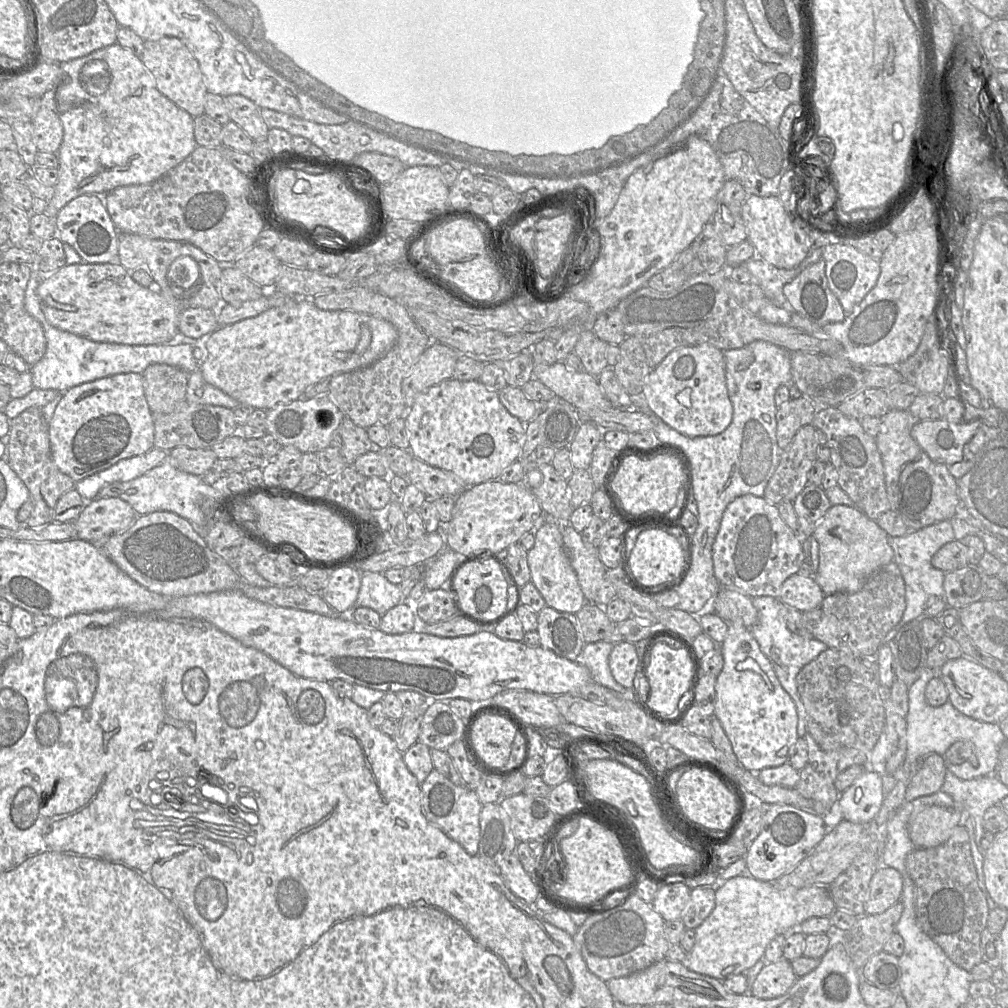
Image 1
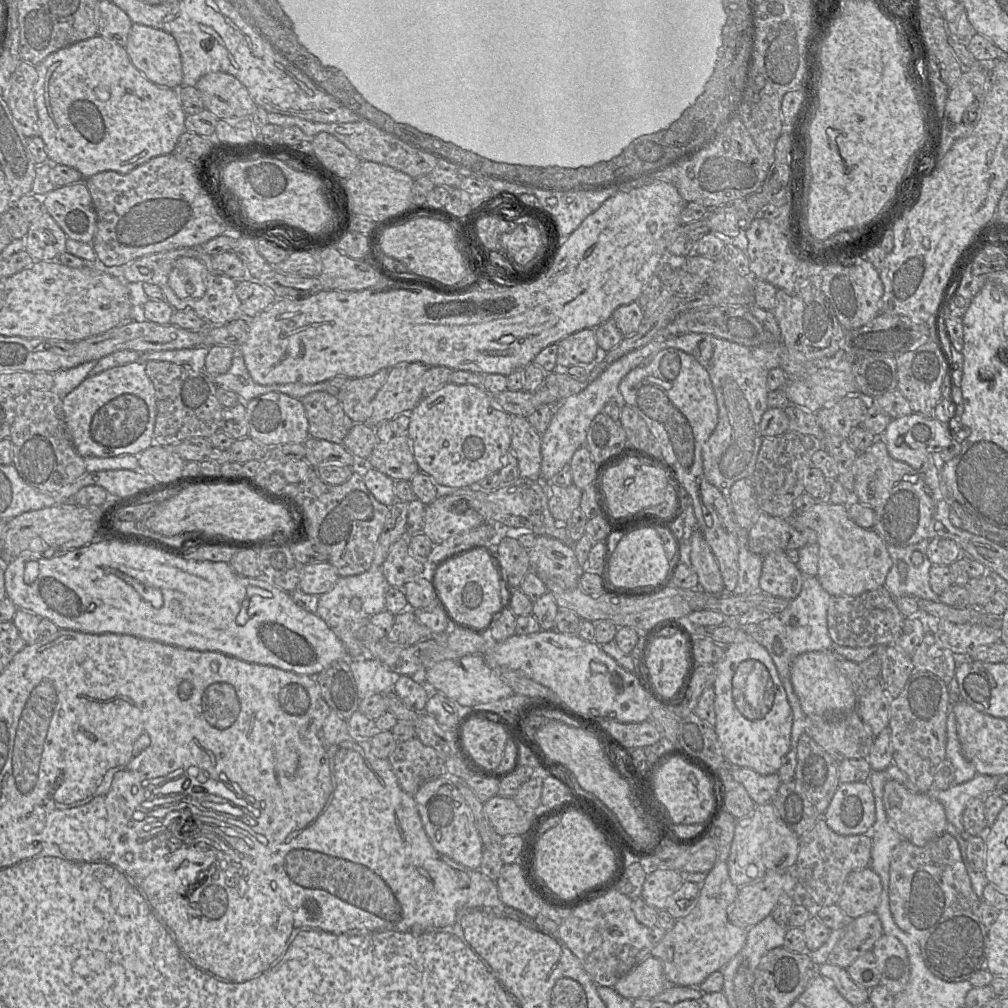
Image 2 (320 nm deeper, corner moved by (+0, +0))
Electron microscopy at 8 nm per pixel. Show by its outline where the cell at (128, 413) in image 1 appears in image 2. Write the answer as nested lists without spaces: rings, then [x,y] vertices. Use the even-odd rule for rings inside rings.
[[[141,360],[88,376],[62,402],[65,423],[73,445],[82,457],[139,455],[154,443],[155,388]]]

